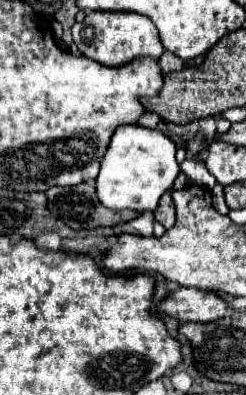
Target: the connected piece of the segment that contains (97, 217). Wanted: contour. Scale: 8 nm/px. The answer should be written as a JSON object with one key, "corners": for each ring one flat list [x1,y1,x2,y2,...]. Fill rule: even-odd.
{"corners":[[94,180,82,182,72,188,52,186,46,190,46,198,50,214,54,218,60,216,60,220,74,230,114,226,116,222,128,222,138,216,132,210,108,210,100,206]]}

